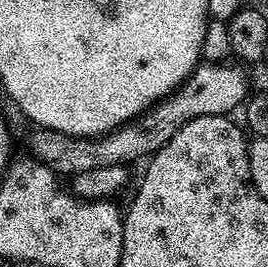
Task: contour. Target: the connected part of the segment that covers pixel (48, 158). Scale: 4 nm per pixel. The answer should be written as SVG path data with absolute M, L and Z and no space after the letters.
M232 61L201 62L172 94L129 123L123 123L121 127L107 131L104 135L95 135L92 139L87 139L67 135L61 131L33 130L31 154L61 177L86 173L90 169L102 169L106 165L132 165L135 159L147 160L155 155L158 149L162 149L162 145L166 145L166 141L170 141L170 137L174 137L174 133L178 133L182 125L186 125L194 117L228 115L236 106L237 110L250 94L248 75L243 70L247 71Z

